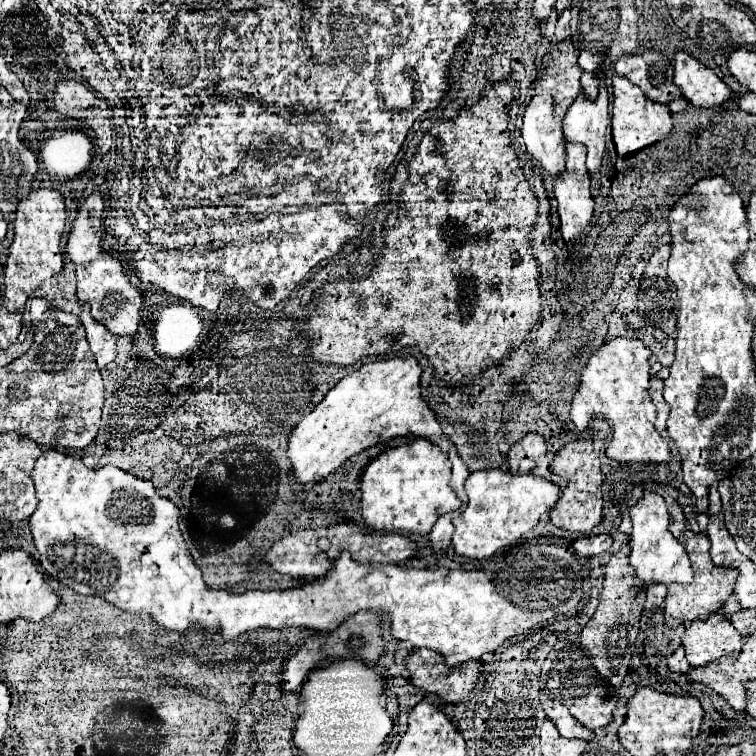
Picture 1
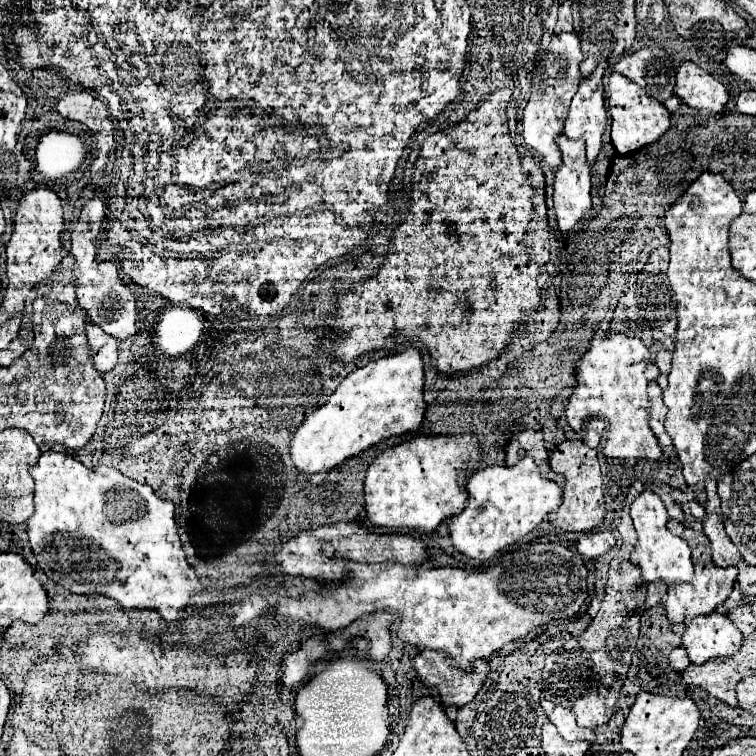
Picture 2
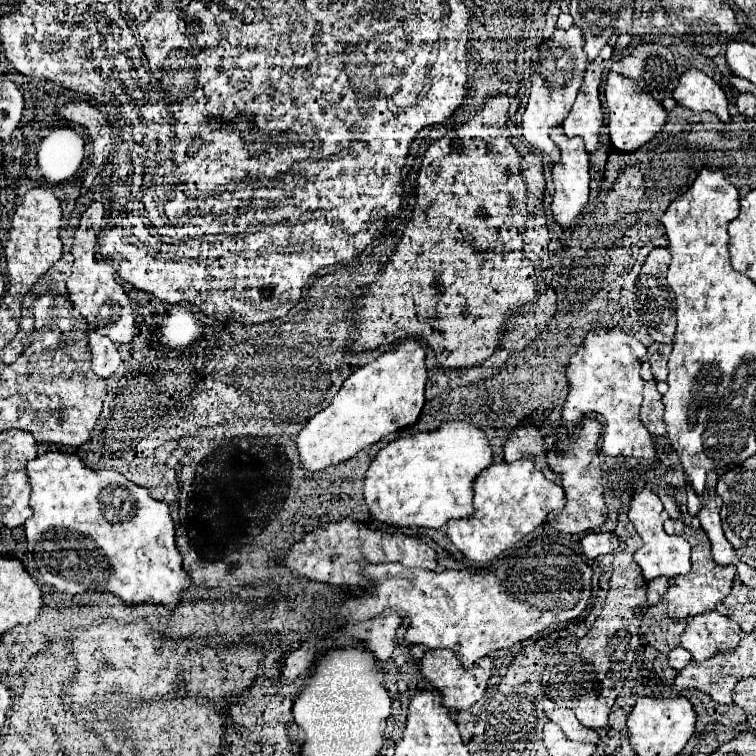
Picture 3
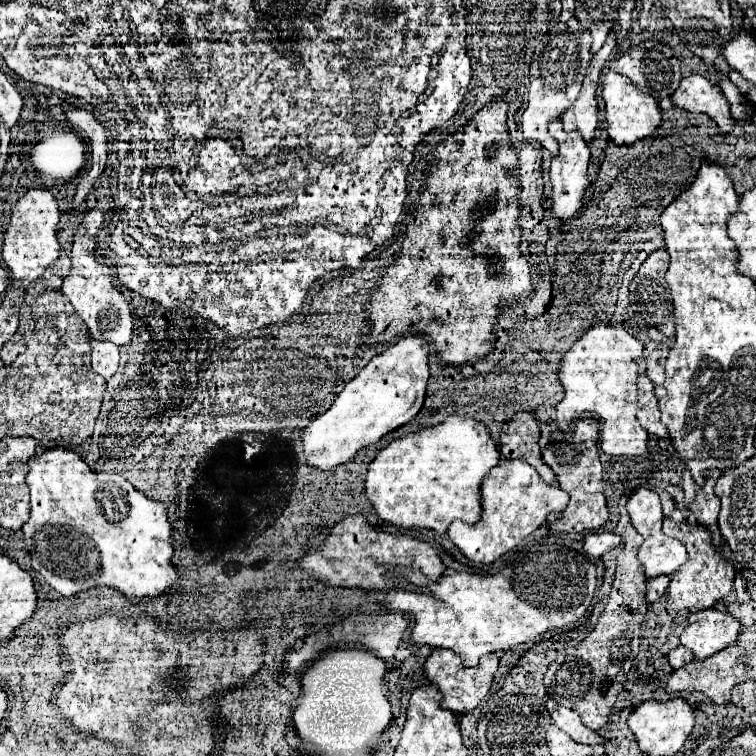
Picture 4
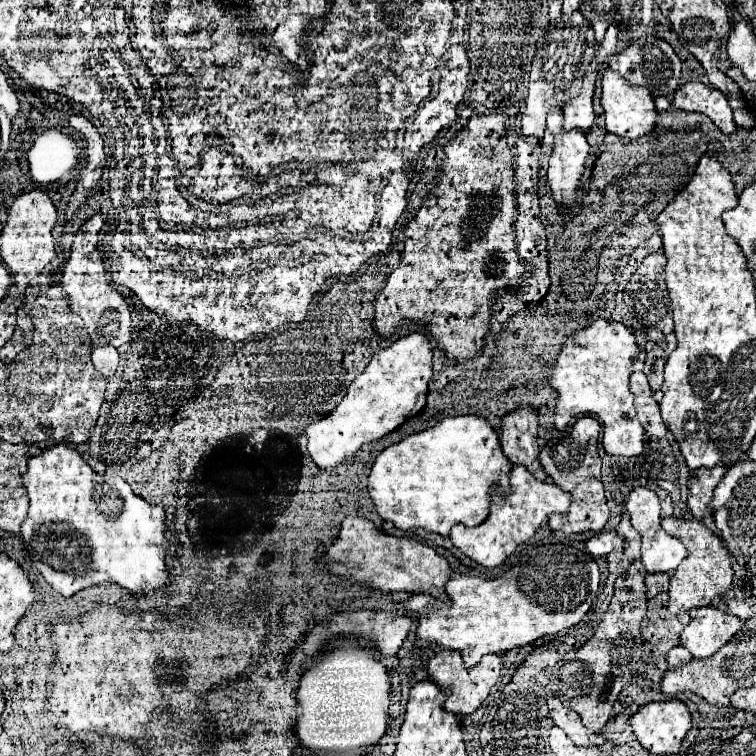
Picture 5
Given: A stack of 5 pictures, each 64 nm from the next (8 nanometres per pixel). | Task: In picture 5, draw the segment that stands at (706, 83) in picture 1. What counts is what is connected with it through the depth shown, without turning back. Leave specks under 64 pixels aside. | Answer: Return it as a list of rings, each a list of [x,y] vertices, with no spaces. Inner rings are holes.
[[[688,82],[676,90],[672,102],[678,110],[706,114],[724,134],[736,132],[732,108],[720,90],[714,90],[700,82]]]

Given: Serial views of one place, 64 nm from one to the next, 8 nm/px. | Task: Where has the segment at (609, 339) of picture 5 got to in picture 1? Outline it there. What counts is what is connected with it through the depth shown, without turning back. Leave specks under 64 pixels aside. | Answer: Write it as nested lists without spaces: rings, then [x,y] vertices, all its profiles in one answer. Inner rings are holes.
[[[612,338],[610,342],[598,346],[588,358],[580,372],[580,386],[572,398],[570,419],[583,432],[588,429],[593,418],[604,418],[610,426],[610,440],[604,454],[612,460],[628,462],[666,462],[670,460],[670,449],[662,436],[654,430],[656,406],[648,396],[648,358],[652,352],[642,344],[642,340]]]

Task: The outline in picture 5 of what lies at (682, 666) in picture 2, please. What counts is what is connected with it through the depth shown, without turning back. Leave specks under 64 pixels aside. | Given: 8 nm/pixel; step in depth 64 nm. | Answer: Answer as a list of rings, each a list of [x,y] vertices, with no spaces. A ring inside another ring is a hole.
[[[676,646],[666,654],[666,662],[668,662],[670,668],[680,668],[680,666],[688,664],[690,660],[692,660],[692,654],[684,646]]]

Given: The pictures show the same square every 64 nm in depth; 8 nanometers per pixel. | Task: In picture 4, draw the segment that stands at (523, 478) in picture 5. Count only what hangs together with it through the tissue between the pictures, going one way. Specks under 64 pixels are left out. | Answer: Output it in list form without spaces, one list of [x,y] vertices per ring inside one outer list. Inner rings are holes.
[[[500,460],[496,468],[484,478],[482,484],[482,518],[476,524],[464,524],[460,520],[452,522],[448,536],[456,548],[472,562],[492,564],[502,554],[518,546],[526,536],[530,536],[538,526],[546,522],[546,516],[554,510],[562,512],[568,506],[568,494],[556,484],[546,484],[540,480],[538,472],[522,460]]]

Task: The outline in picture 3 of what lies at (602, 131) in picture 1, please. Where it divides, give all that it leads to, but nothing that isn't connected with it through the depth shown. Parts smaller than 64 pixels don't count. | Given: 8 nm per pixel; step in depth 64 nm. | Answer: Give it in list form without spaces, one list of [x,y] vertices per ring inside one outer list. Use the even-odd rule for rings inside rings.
[[[609,43],[602,48],[598,58],[588,64],[584,82],[582,82],[580,92],[578,92],[578,98],[576,98],[572,110],[568,112],[568,116],[562,124],[566,136],[580,136],[584,140],[586,150],[591,154],[589,156],[592,156],[592,152],[596,150],[596,144],[606,144],[606,146],[613,148],[609,133],[608,135],[600,134],[604,114],[602,114],[600,98],[598,98],[600,76],[602,76],[602,70],[604,70],[604,66],[612,54],[613,45]]]

